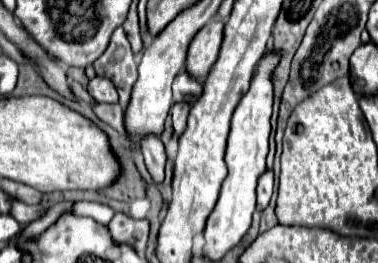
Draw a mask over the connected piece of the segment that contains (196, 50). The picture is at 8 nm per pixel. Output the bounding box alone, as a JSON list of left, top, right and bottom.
[186,18,224,78]

